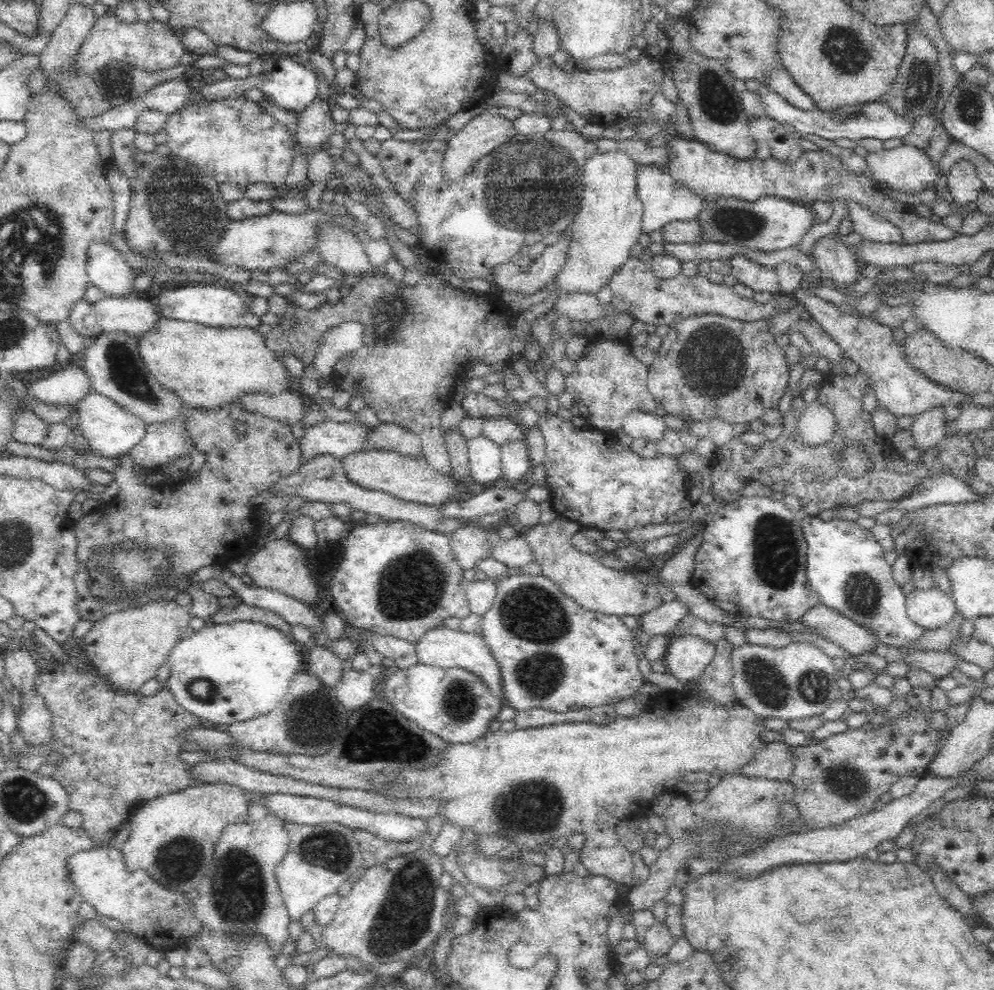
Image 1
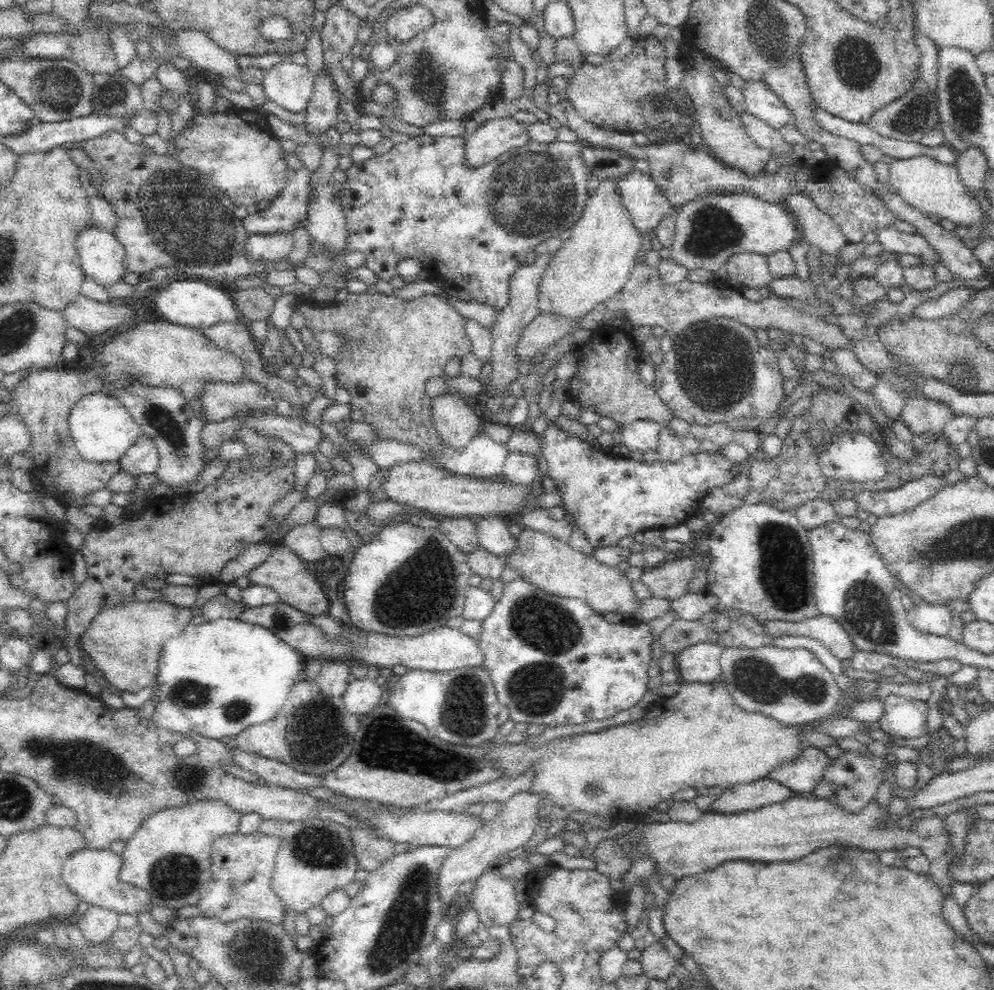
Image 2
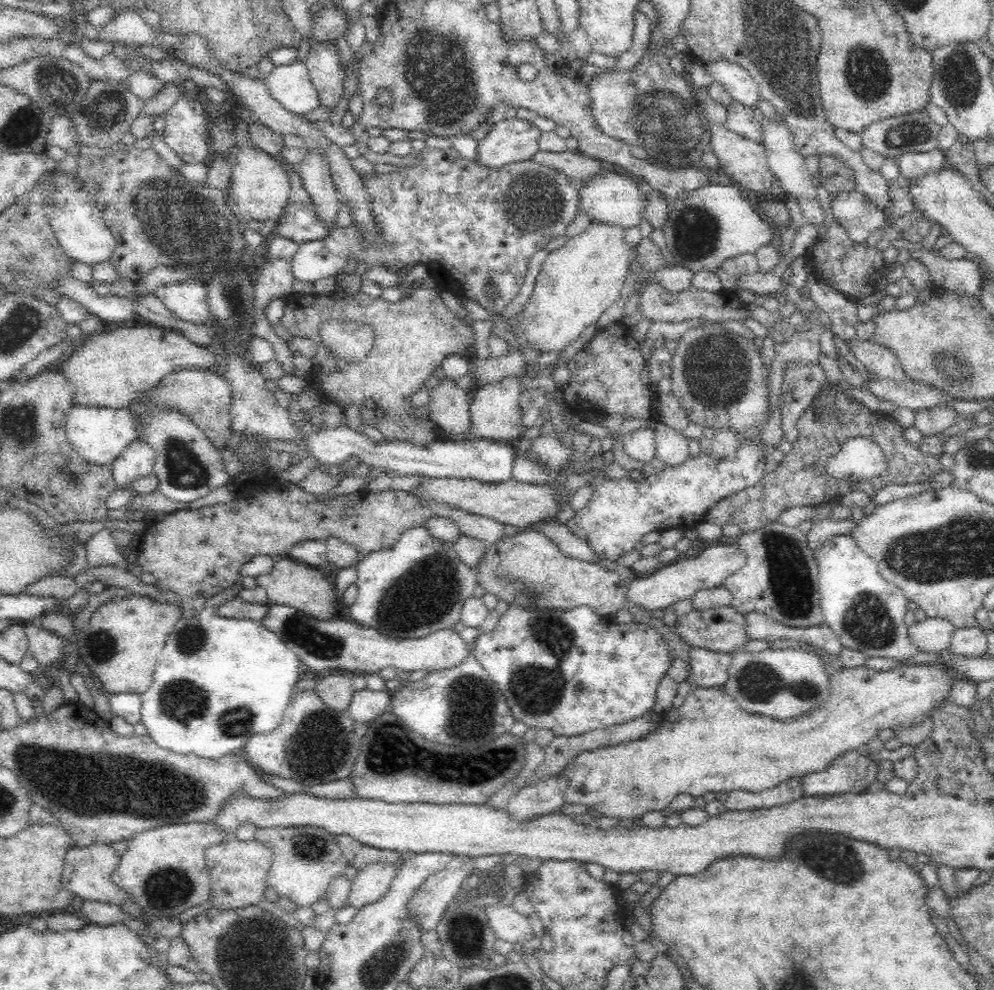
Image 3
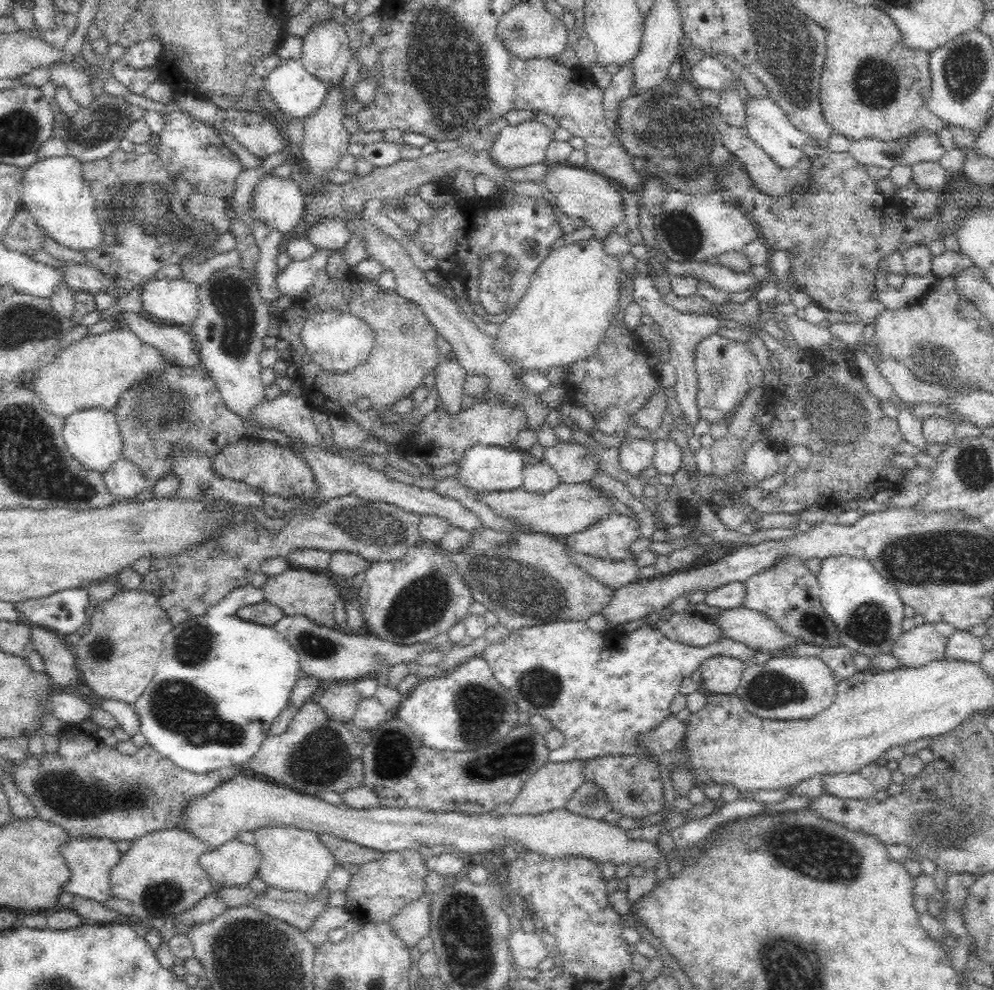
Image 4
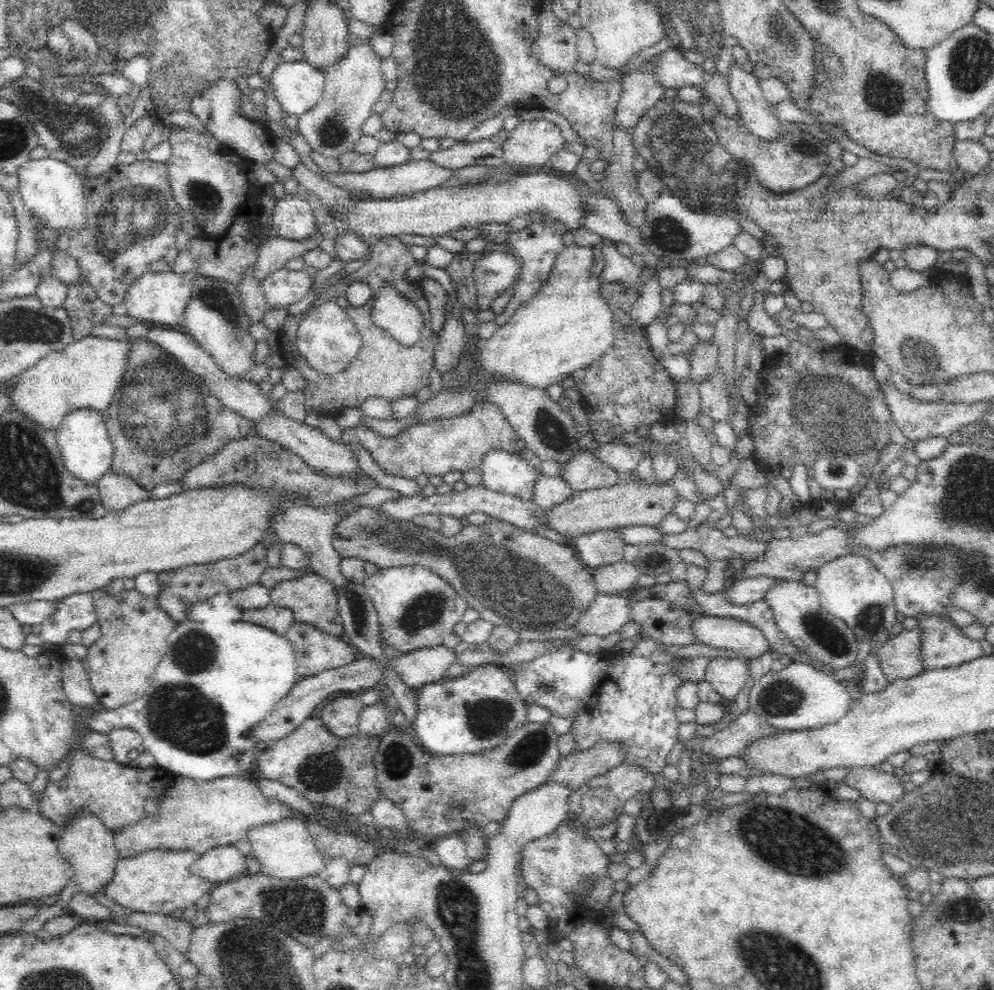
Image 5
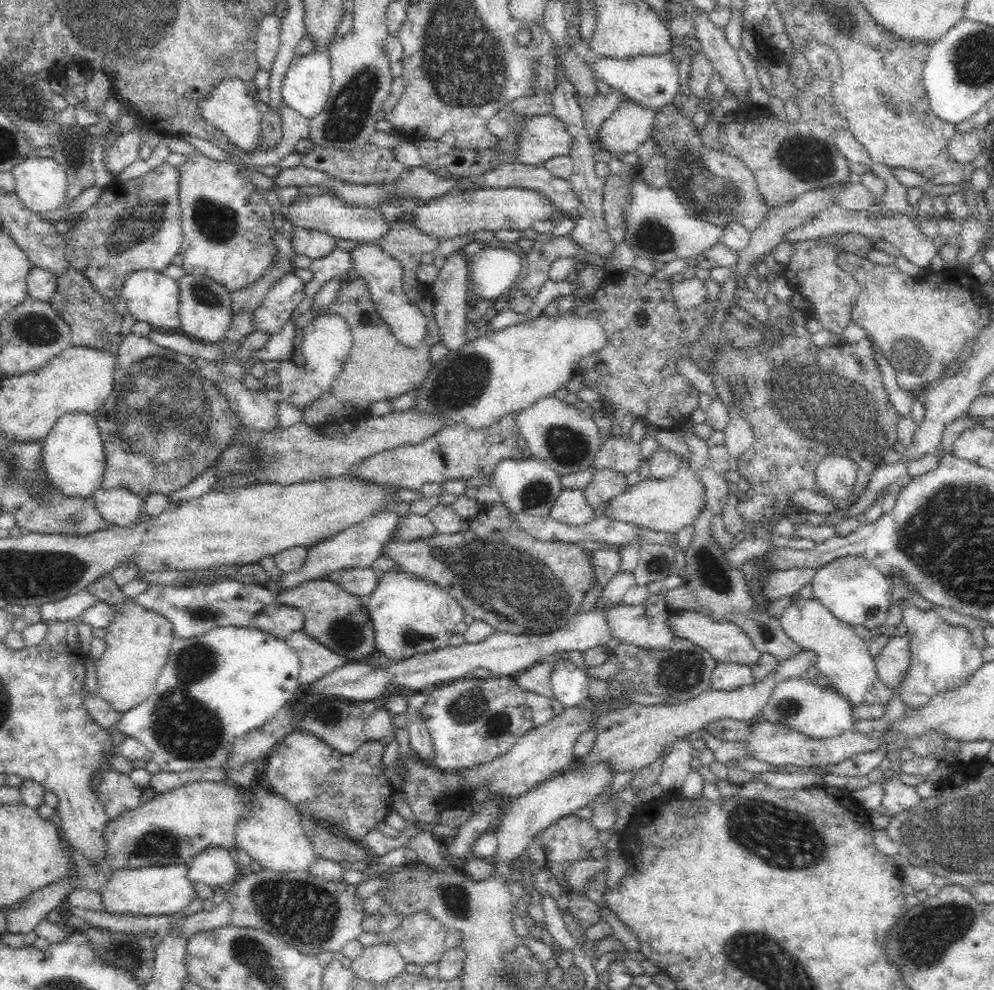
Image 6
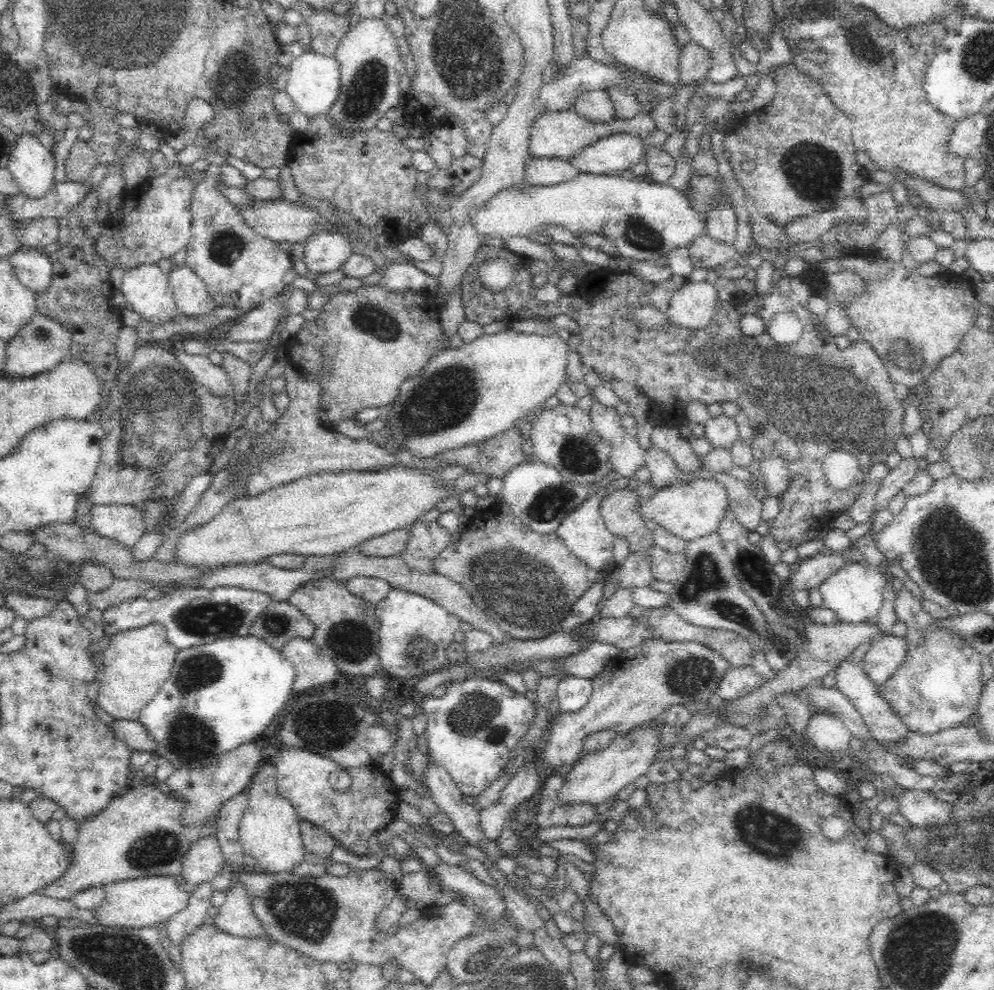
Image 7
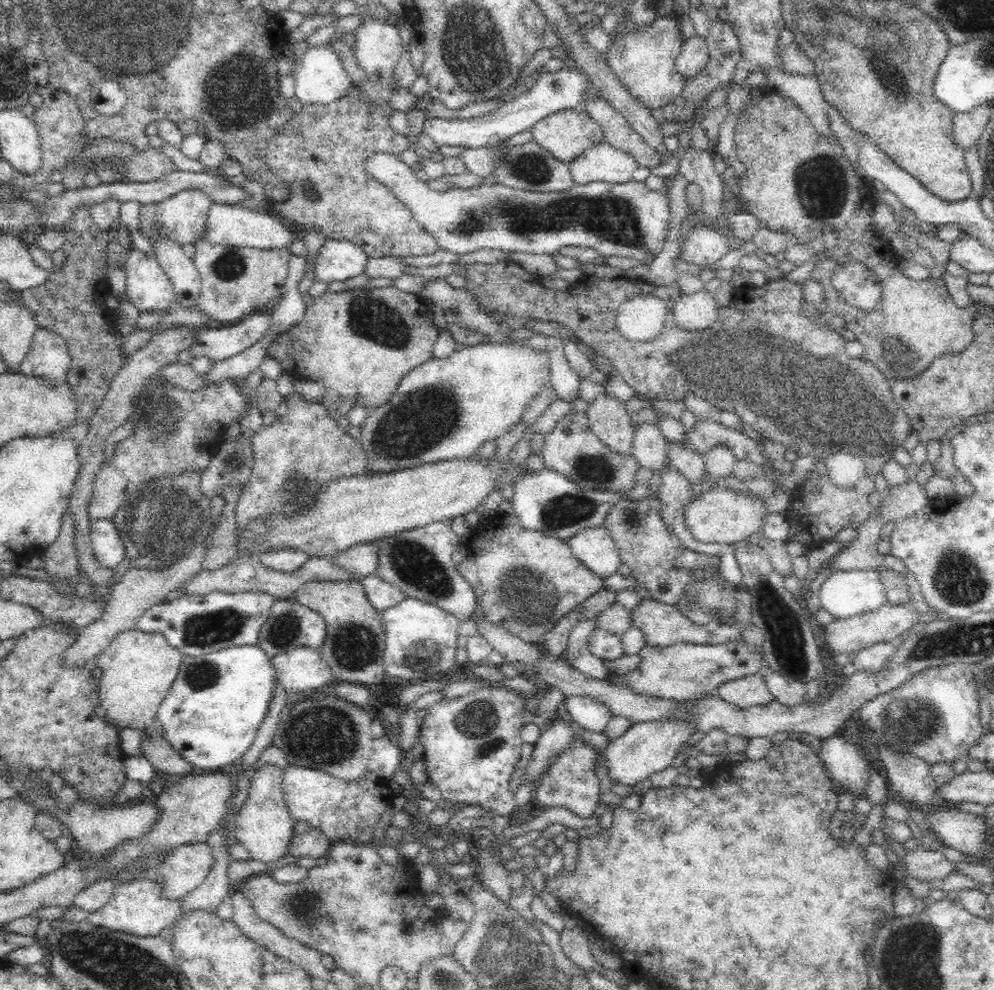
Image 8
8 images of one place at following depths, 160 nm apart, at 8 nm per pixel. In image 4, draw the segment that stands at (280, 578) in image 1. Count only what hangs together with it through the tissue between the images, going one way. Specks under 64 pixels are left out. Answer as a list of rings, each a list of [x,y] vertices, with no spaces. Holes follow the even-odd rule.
[[[292,566],[279,575],[268,577],[263,585],[263,597],[266,601],[283,610],[285,615],[304,615],[323,627],[334,627],[334,601],[340,598],[335,580],[324,574]]]

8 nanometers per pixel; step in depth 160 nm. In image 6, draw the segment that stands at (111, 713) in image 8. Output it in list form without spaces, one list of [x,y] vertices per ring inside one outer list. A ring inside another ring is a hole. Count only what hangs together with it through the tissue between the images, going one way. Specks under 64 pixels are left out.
[[[108,575],[96,580],[87,591],[95,600],[105,603],[114,614],[105,628],[103,639],[106,648],[95,666],[97,693],[118,713],[126,712],[146,701],[154,690],[156,679],[169,657],[173,626],[165,616],[136,604],[136,600],[128,599]]]

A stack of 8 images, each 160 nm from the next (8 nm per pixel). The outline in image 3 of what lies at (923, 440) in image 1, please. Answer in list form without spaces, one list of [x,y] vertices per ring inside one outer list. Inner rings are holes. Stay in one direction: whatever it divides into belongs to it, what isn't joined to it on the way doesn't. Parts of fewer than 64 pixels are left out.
[[[936,405],[915,410],[914,427],[924,438],[946,432],[959,420],[960,414],[952,407]]]

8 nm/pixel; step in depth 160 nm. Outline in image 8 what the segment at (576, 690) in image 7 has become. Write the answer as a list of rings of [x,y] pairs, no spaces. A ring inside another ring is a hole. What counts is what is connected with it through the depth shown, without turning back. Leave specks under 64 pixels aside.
[[[586,695],[567,696],[563,703],[571,718],[591,732],[603,734],[606,723],[614,716],[606,705]]]

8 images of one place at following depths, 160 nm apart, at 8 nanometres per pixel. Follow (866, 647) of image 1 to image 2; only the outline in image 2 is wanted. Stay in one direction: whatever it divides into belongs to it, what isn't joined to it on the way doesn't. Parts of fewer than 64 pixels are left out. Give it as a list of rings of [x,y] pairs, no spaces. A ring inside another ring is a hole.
[[[818,614],[796,622],[770,620],[762,625],[766,627],[766,633],[773,637],[807,636],[814,638],[830,649],[838,661],[852,658],[857,650],[852,636],[844,629],[844,625],[828,615]]]

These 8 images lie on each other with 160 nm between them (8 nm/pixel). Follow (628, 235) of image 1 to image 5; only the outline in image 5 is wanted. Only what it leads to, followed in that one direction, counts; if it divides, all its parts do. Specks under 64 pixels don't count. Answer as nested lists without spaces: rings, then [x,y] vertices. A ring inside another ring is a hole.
[[[573,243],[558,253],[546,282],[534,296],[521,304],[521,307],[514,311],[510,321],[498,327],[492,337],[478,340],[476,358],[486,379],[490,375],[502,375],[506,379],[522,381],[530,387],[546,389],[551,384],[562,383],[564,376],[572,375],[604,356],[613,343],[614,315],[609,301],[602,292],[602,288],[606,285],[602,276],[592,276],[594,263],[591,247]]]

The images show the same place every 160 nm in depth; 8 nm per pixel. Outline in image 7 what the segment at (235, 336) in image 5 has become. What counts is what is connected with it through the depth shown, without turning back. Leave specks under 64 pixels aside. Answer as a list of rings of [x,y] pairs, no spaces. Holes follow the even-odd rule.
[[[173,264],[169,274],[170,286],[173,288],[175,305],[180,314],[189,316],[206,316],[212,314],[219,304],[210,295],[205,281],[184,264]]]

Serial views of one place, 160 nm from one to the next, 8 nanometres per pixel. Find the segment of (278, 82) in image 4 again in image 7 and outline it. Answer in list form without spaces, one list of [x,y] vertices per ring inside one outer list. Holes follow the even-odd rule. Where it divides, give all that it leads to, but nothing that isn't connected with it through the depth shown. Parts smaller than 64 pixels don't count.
[[[312,50],[293,59],[288,66],[288,83],[285,92],[295,104],[296,110],[302,112],[308,120],[324,115],[334,104],[339,94],[340,73],[338,63],[333,59]]]

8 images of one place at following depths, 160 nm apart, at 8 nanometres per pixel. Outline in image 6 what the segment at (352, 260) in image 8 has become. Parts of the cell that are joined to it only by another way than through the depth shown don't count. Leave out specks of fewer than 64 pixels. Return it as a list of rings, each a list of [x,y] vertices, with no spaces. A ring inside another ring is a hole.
[[[294,228],[291,244],[297,255],[308,256],[314,260],[331,253],[336,248],[336,239],[326,232]]]

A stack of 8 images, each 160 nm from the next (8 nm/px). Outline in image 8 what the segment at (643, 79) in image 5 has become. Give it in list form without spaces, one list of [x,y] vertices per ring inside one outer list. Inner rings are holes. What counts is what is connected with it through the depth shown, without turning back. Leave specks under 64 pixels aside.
[[[604,140],[569,163],[574,184],[590,181],[622,184],[632,181],[632,174],[636,168],[637,162],[632,153],[614,148],[613,144]]]

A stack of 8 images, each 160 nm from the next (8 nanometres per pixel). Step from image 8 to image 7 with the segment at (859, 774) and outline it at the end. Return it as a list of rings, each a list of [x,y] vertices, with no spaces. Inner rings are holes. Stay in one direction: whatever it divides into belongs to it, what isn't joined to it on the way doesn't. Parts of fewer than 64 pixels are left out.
[[[829,710],[814,712],[806,722],[804,733],[824,751],[848,751],[851,734],[837,713]]]

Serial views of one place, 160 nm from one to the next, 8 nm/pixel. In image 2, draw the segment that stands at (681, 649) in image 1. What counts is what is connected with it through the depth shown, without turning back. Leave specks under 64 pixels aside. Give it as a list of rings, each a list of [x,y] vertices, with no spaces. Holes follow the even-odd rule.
[[[699,642],[683,648],[676,656],[675,668],[681,683],[711,683],[721,674],[720,657],[724,646],[718,642]]]

